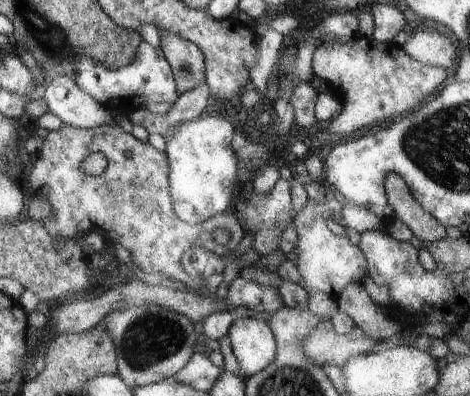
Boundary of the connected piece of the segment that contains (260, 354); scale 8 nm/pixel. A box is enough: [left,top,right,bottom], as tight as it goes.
[227,312,277,380]

